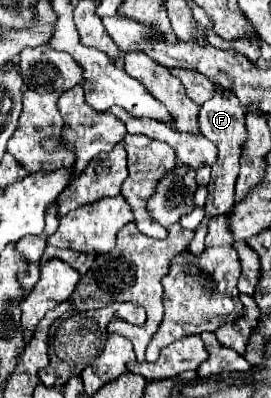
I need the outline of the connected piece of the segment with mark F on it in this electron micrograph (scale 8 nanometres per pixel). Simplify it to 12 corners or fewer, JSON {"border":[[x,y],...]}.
{"border":[[217,90],[201,106],[199,128],[219,148],[207,184],[207,216],[191,254],[201,254],[209,220],[235,200],[243,106]]}

